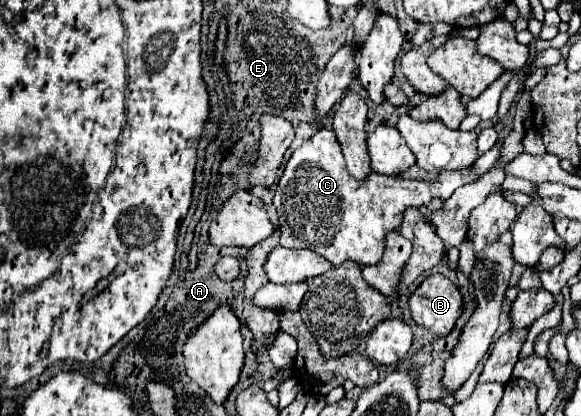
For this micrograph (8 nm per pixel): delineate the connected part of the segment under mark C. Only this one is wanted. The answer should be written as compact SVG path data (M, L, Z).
M331 127L319 129L291 155L275 191L273 205L279 215L281 243L313 243L307 247L319 251L319 255L335 267L345 261L375 265L383 257L385 235L401 227L403 211L407 207L427 207L431 199L447 199L457 187L477 181L497 161L499 145L501 143L483 153L471 169L451 171L445 175L445 185L441 177L437 181L419 181L377 173L371 173L363 183L359 183L347 173L335 131Z

